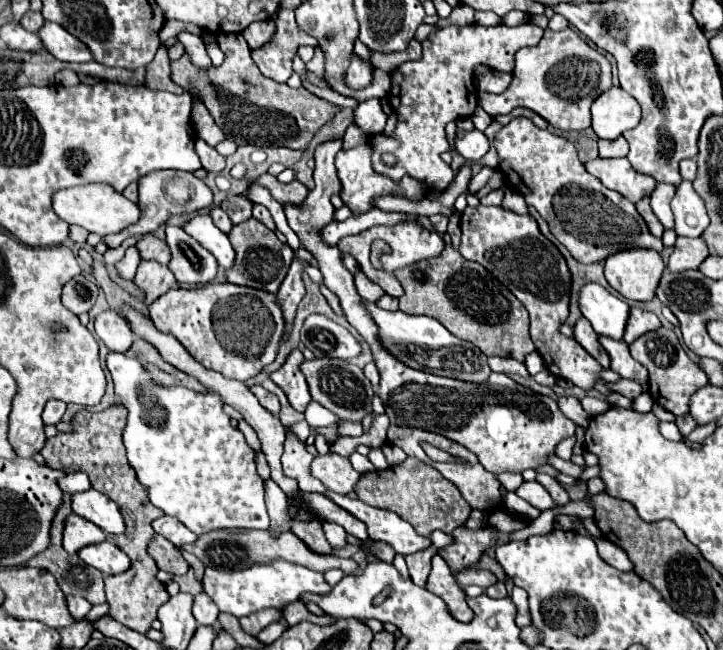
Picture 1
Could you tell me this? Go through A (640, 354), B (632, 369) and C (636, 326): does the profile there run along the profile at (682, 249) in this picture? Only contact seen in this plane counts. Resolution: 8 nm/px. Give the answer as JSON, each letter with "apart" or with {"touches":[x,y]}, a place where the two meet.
{"A":"apart","B":"apart","C":"apart"}

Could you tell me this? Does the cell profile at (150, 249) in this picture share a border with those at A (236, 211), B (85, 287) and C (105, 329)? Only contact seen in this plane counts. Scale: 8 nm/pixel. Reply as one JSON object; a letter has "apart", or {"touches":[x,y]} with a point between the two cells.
{"A":"apart","B":"apart","C":"apart"}

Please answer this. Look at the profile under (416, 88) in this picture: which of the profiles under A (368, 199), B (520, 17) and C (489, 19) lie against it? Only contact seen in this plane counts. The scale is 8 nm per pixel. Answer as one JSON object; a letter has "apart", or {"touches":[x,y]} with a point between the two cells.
{"A":{"touches":[389,175]},"B":{"touches":[515,25]},"C":{"touches":[487,25]}}

